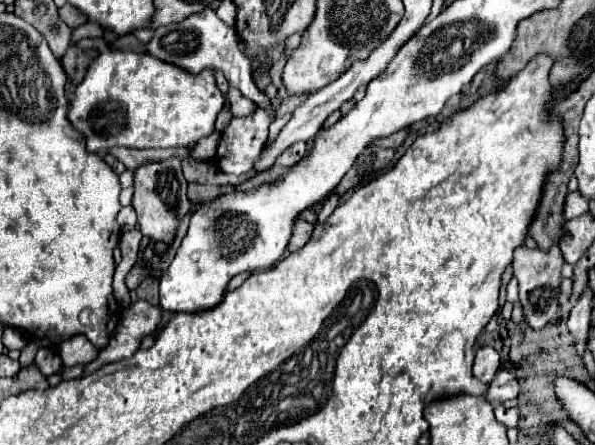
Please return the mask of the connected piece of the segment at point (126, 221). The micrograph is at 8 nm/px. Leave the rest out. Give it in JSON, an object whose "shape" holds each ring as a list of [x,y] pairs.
{"shape":[[[123,207],[123,209],[119,211],[117,221],[119,221],[119,225],[121,225],[123,231],[133,229],[133,227],[135,227],[135,211],[129,211],[129,207]]]}

